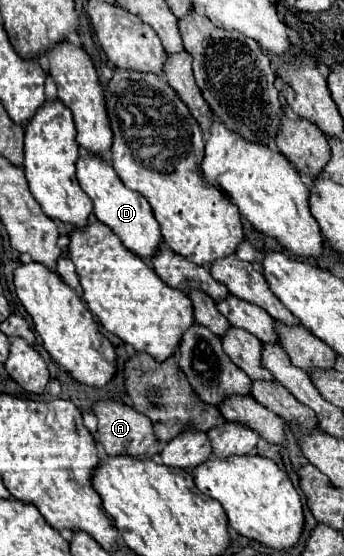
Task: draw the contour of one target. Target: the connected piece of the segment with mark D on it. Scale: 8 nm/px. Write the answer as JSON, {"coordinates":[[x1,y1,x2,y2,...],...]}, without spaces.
{"coordinates":[[90,153,82,155,78,159,78,183,84,189,84,193,92,199,94,215,120,237,126,249,130,249,132,253,136,253,138,257,146,261,156,255,156,251,162,245,162,235,160,235,160,225,154,219,150,205,140,193,134,193,132,189,124,187,124,183,120,181,120,177,116,175,110,163]]}

